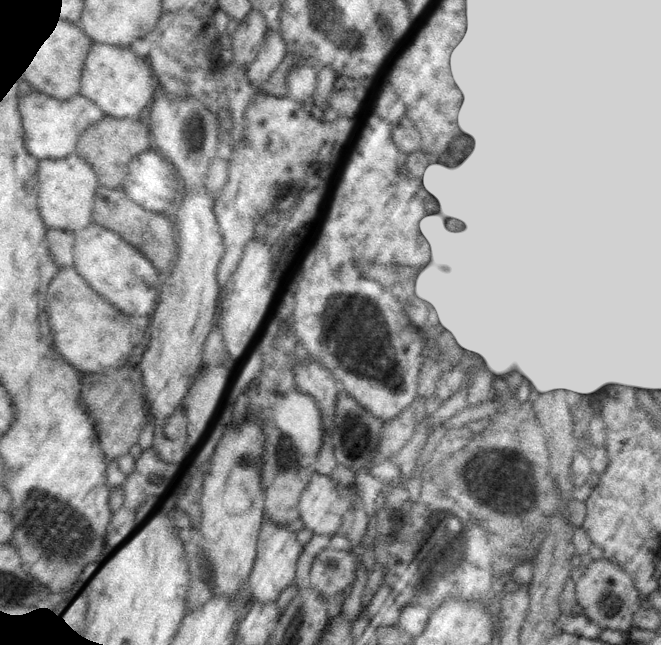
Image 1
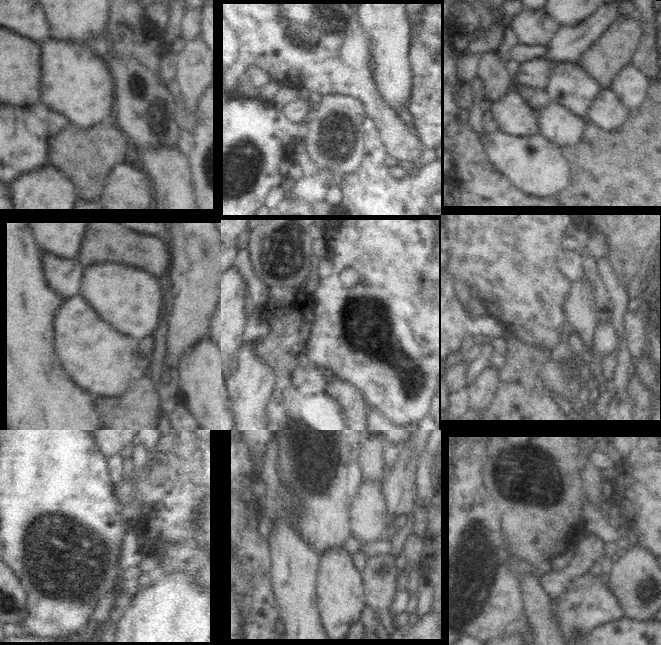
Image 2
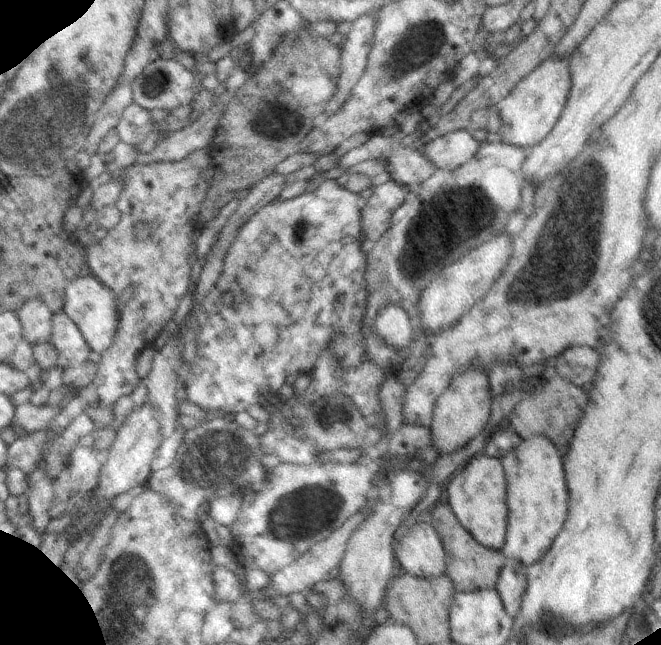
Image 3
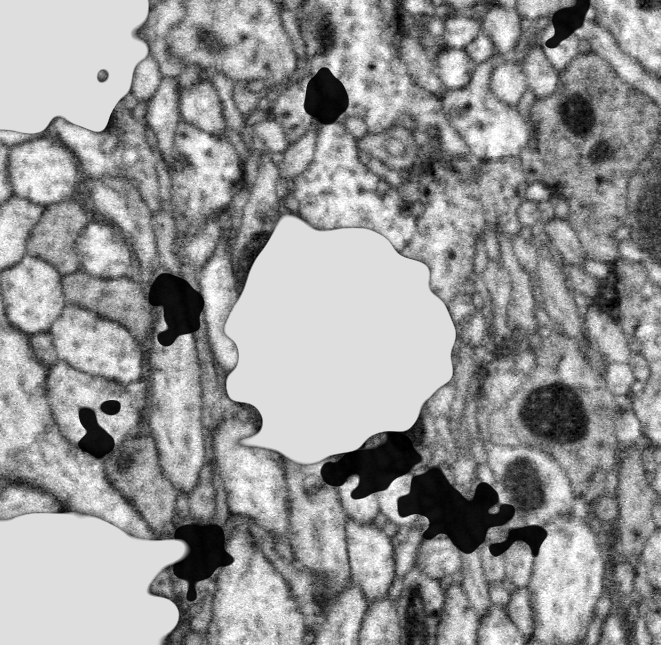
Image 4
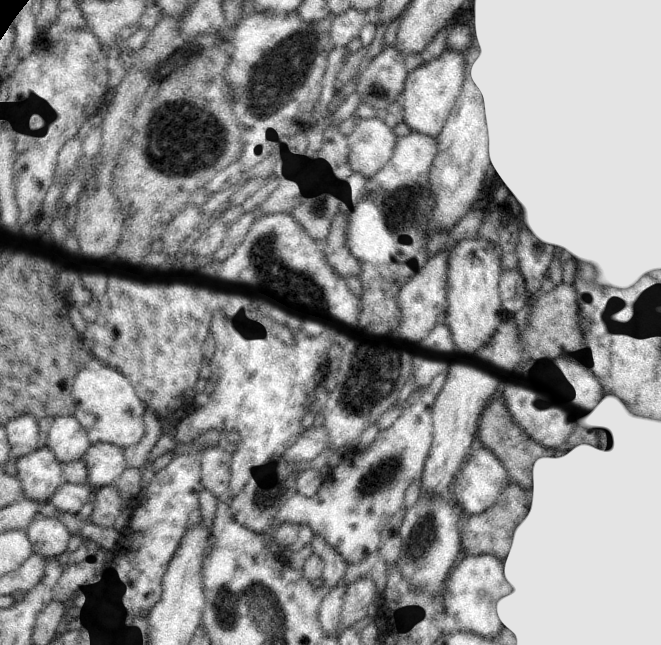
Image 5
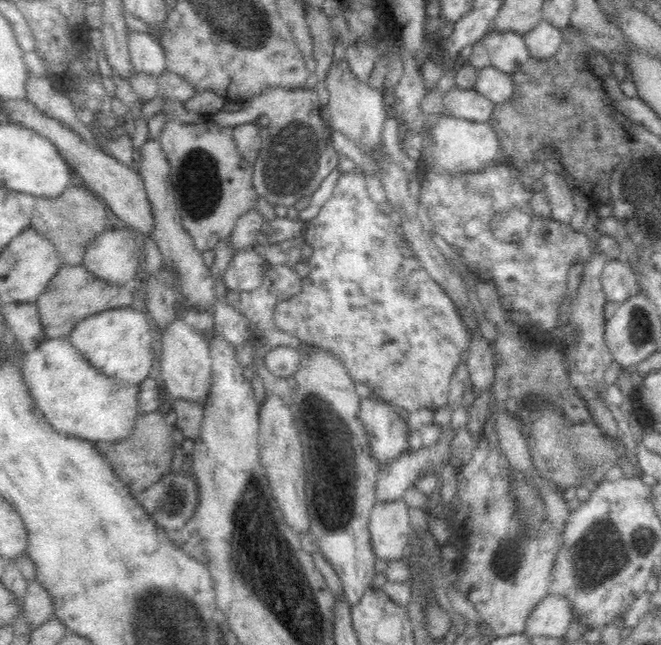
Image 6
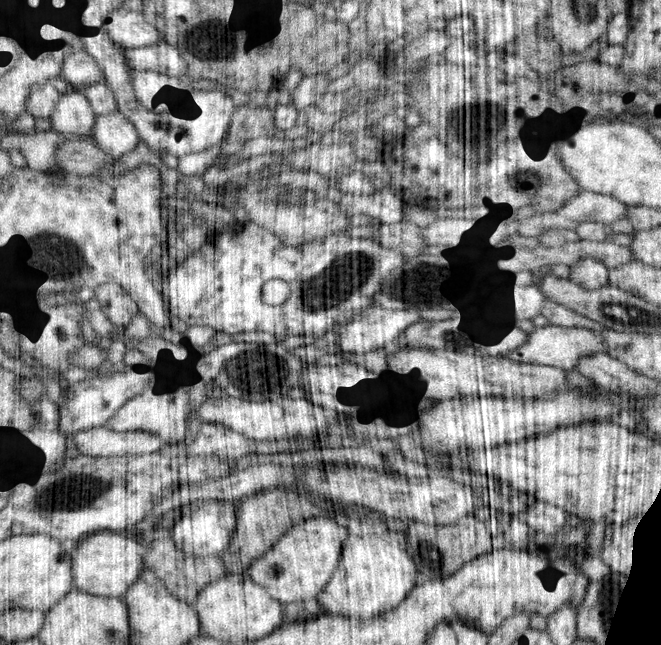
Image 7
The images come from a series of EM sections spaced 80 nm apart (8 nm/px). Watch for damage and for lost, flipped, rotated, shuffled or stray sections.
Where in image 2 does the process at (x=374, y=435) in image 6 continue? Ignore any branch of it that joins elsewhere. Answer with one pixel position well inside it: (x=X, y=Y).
(x=354, y=408)

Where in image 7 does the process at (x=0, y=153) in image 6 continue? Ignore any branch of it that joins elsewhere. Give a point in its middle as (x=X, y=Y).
(x=107, y=562)

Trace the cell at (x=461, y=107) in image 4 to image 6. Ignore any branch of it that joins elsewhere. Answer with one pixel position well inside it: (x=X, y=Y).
(x=460, y=147)

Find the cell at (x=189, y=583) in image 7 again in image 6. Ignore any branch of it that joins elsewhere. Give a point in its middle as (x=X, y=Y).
(x=71, y=221)

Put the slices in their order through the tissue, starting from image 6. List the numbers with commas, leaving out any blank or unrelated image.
6, 3, 2, 5, 1, 4, 7

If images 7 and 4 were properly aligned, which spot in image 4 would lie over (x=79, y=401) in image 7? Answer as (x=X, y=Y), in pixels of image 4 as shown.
(x=198, y=90)

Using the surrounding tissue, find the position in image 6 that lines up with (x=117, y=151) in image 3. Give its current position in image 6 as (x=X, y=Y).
(x=600, y=251)

